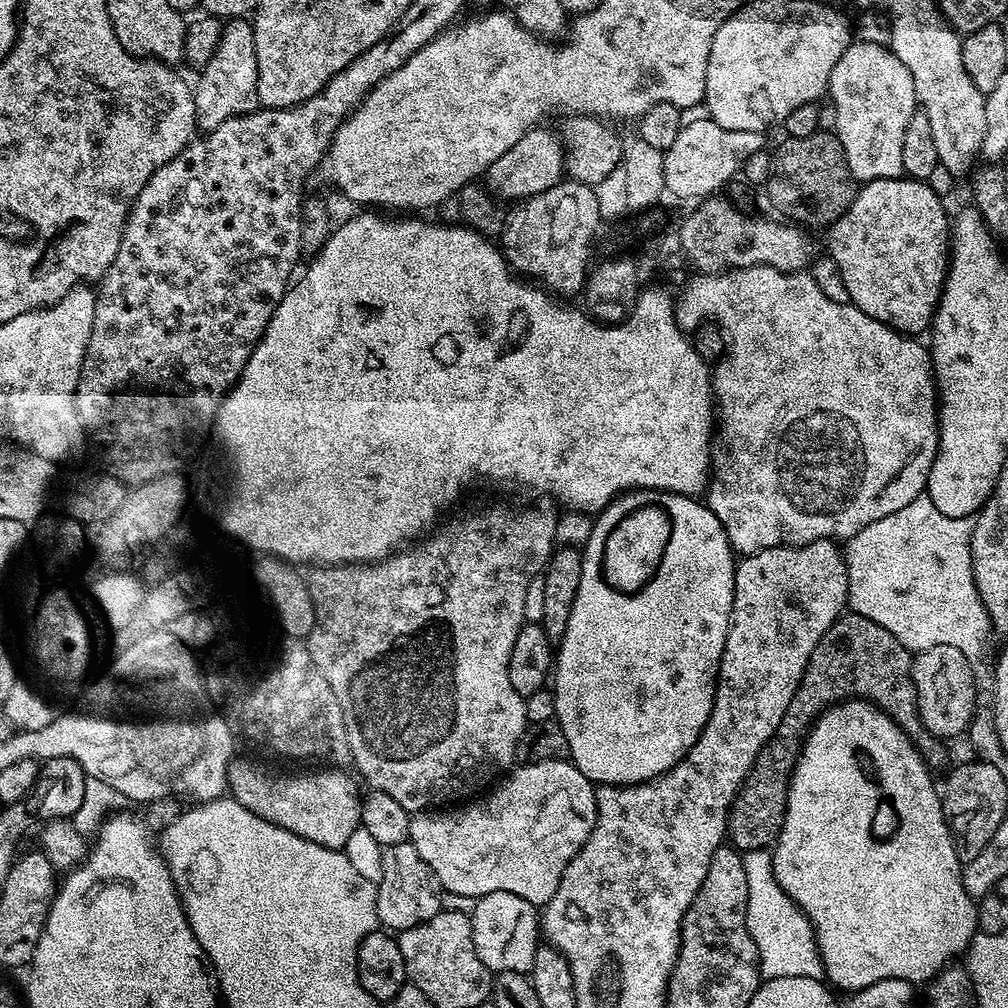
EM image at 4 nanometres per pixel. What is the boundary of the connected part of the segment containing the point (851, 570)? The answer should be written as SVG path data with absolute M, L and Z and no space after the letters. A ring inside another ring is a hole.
M926 494L914 498L902 510L870 522L851 536L843 549L848 567L847 607L862 614L862 618L870 618L870 622L878 622L882 630L890 630L913 654L930 650L930 646L954 646L968 660L979 662L988 648L988 632L993 631L993 626L974 582L972 526L969 518L946 518Z

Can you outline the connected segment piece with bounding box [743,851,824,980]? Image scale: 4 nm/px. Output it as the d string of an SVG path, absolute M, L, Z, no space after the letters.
M767 851L746 852L743 857L748 887L746 922L750 938L754 938L754 946L758 950L761 977L764 980L787 976L821 979L824 976L824 964L820 960L820 951L816 949L816 932L804 911L784 893L782 886L778 886L771 855Z

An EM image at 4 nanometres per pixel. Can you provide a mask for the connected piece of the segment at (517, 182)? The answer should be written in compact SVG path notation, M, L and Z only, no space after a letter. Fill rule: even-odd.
M545 126L530 129L498 162L494 162L486 173L486 187L493 196L501 201L519 202L534 194L542 194L542 190L550 190L550 186L565 179L565 146L560 136Z

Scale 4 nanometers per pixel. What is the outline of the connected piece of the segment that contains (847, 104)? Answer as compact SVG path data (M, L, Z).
M857 39L838 58L834 70L830 70L827 95L836 115L834 134L842 142L842 150L846 150L853 180L901 179L904 176L902 138L918 105L914 78L910 78L910 70L902 66L891 47Z

